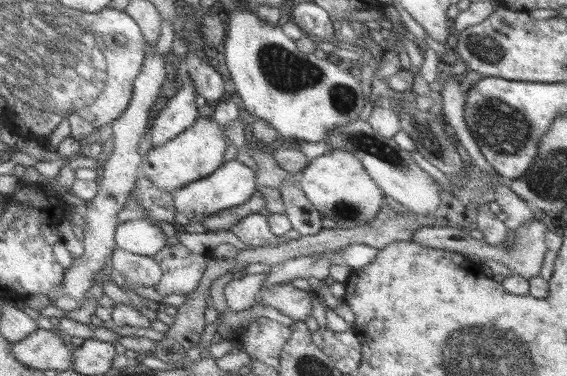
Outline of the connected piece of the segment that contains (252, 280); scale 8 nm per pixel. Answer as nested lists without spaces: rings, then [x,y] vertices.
[[[268,273],[237,275],[224,289],[225,302],[229,310],[241,312],[256,304],[256,296],[266,281]]]

